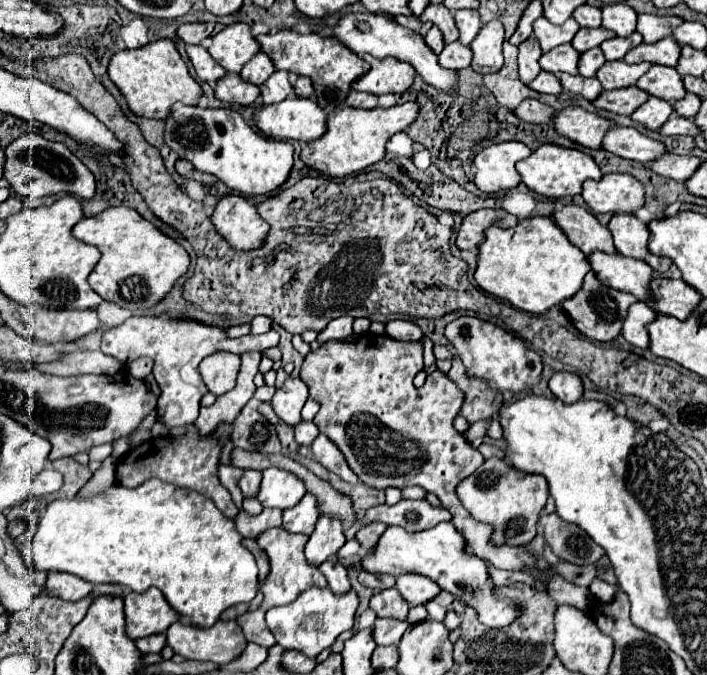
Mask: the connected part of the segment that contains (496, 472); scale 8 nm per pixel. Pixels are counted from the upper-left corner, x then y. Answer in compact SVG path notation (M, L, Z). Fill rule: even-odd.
M486 459L470 477L458 483L456 493L468 513L482 523L494 527L492 545L528 545L536 535L540 511L548 499L548 483L542 475L532 475L514 469L504 459Z

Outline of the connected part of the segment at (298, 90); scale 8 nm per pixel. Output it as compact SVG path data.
M296 77L294 79L294 93L298 97L312 97L314 95L314 87L312 81L308 77Z

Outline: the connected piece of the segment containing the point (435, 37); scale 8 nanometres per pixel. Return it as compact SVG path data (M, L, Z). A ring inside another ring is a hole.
M432 27L432 29L426 33L424 41L426 41L426 43L428 43L428 47L430 47L430 49L434 49L436 53L440 53L440 51L444 49L444 37L442 37L440 29L436 29L436 27Z

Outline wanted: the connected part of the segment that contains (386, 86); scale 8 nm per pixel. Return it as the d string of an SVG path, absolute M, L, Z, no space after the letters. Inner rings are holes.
M364 53L362 59L370 63L370 71L352 83L352 89L356 91L372 93L376 97L386 93L404 93L414 81L414 69L404 61L394 57L374 59L368 53Z

